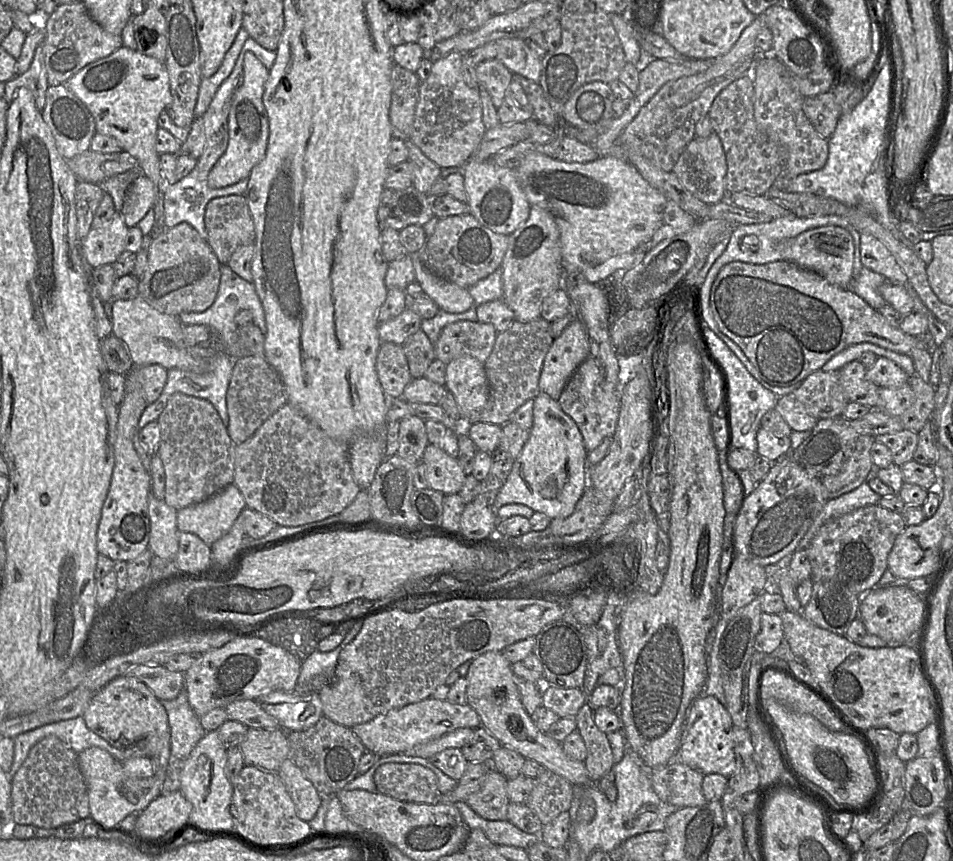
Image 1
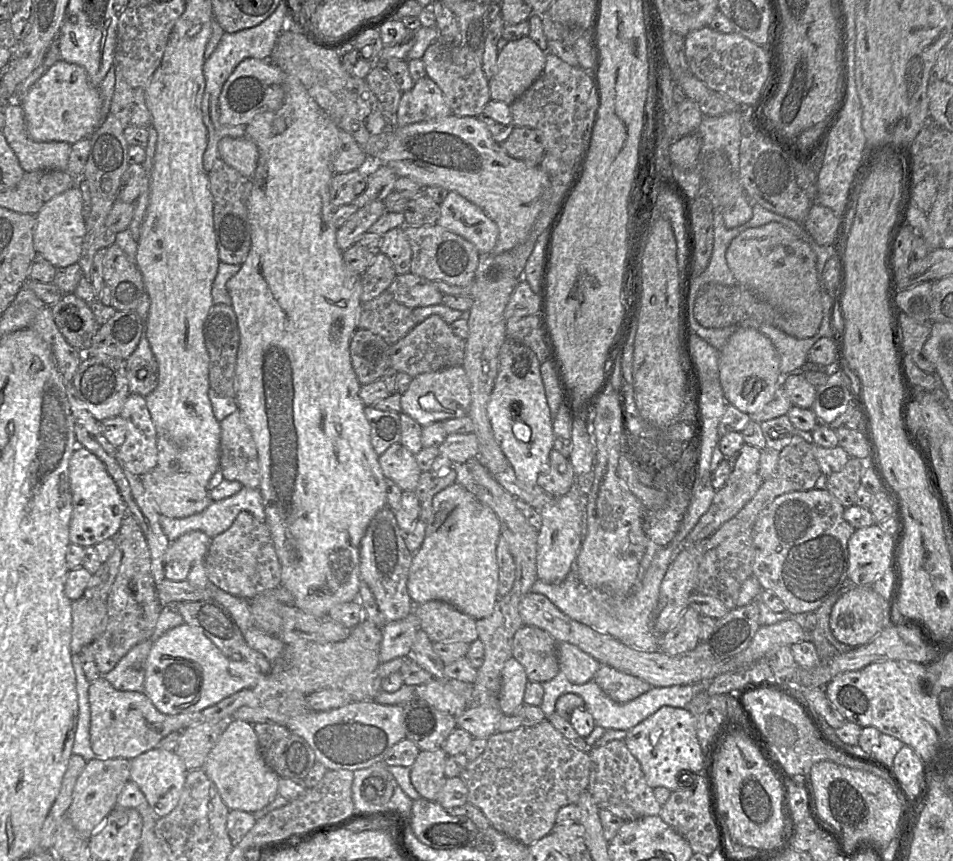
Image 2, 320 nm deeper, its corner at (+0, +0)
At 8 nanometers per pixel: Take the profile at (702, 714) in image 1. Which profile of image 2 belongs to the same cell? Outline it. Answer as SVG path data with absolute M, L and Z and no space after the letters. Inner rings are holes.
M661 707L627 730L627 736L623 741L640 763L646 783L651 788L664 787L675 791L679 787L678 775L681 771L701 773L703 752L697 738L695 719L686 708Z

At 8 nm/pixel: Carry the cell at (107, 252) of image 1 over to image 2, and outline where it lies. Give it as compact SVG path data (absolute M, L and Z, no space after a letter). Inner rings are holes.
M72 187L46 202L35 215L34 249L37 254L44 257L56 269L75 264L80 258L86 233L82 206L81 191L78 187Z

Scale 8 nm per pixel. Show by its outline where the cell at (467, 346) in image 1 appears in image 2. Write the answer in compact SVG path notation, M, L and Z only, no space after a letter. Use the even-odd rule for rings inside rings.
M431 315L416 324L406 336L392 344L389 349L389 366L413 378L427 372L462 366L465 357L466 340L457 337L440 316Z

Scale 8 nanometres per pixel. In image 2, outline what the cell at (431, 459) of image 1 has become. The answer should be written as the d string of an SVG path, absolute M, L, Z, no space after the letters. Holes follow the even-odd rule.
M395 443L379 456L379 464L384 476L397 484L402 491L414 491L422 471L415 455L403 444Z

